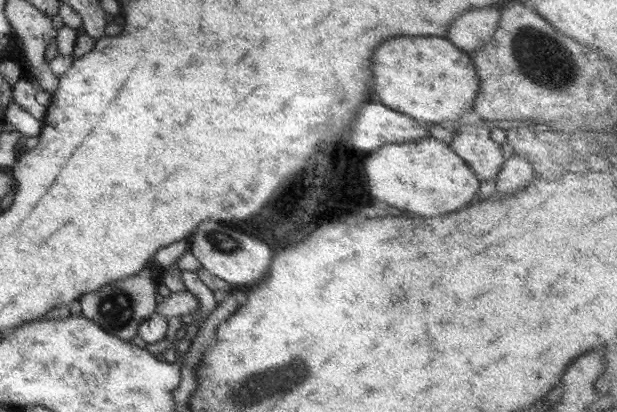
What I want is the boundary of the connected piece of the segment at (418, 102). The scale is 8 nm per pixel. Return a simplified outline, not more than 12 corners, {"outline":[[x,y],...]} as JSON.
{"outline":[[444,37],[374,60],[373,100],[424,127],[471,112],[479,76]]}

